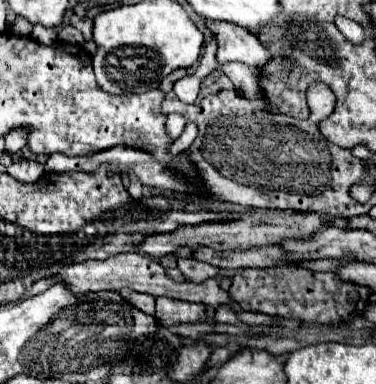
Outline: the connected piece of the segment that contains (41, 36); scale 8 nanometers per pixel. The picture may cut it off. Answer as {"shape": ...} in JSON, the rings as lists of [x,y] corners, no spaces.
{"shape":[[[36,25],[33,27],[31,37],[43,45],[52,45],[58,40],[55,29],[45,28],[42,25]]]}

